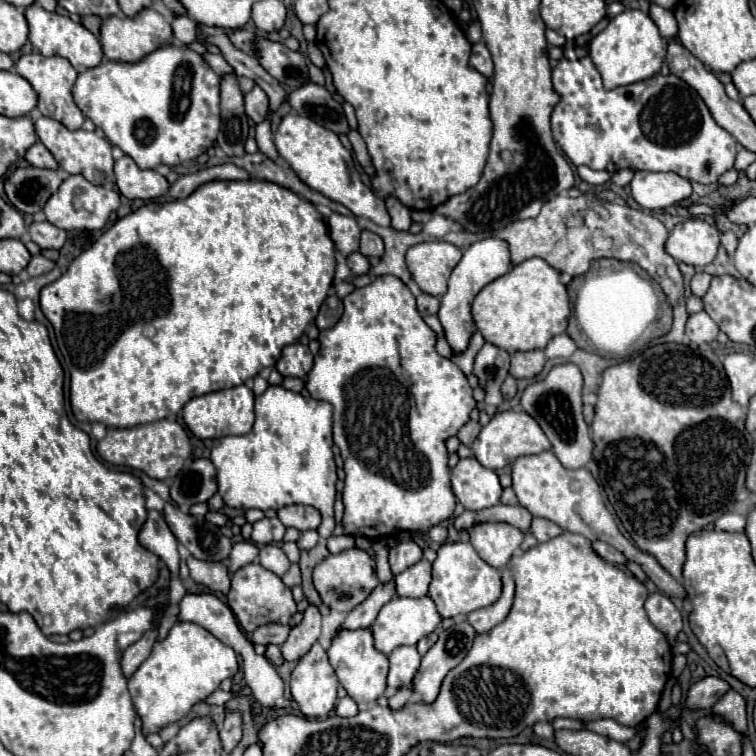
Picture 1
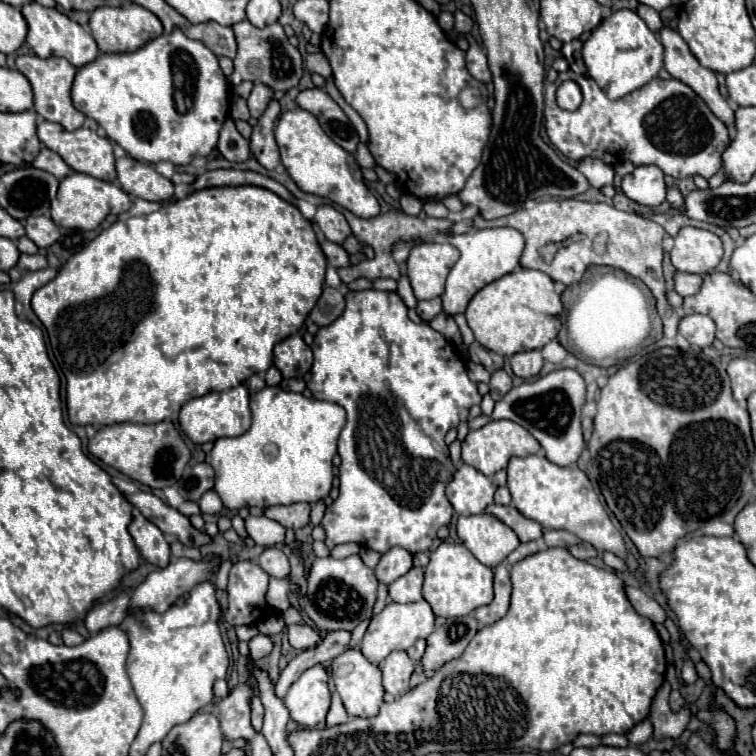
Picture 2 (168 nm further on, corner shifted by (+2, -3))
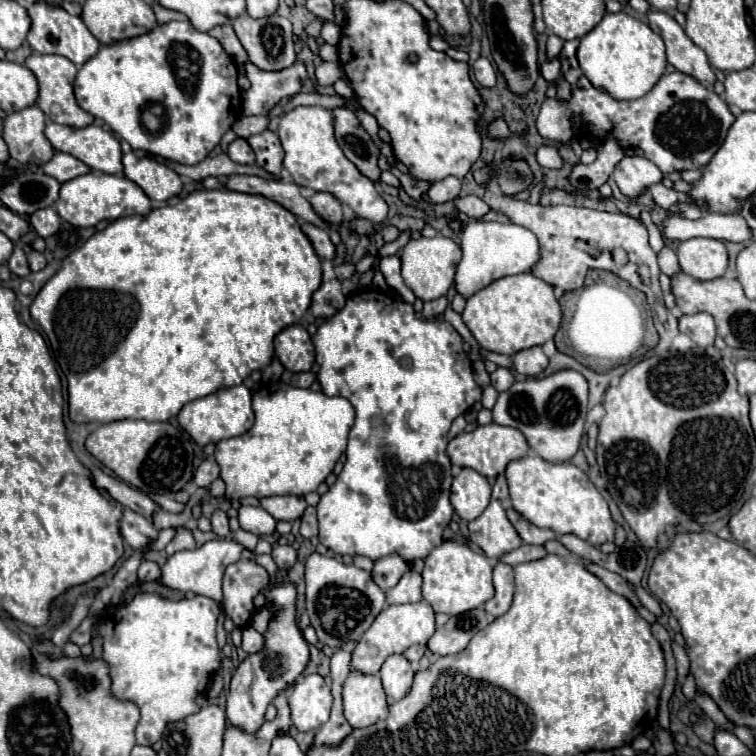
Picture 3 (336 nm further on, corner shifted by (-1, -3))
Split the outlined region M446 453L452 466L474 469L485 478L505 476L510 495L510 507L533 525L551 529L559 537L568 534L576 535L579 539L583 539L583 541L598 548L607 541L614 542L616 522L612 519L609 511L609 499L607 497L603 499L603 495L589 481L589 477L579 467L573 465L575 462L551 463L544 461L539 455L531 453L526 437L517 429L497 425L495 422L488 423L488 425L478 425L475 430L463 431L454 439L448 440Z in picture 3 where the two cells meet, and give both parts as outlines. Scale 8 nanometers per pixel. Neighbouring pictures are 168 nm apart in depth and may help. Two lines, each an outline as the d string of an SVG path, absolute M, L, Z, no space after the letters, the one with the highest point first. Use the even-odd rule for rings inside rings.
M492 422L488 425L478 425L475 430L463 431L454 439L448 440L447 456L452 466L474 469L485 478L498 478L506 471L507 464L516 459L522 459L531 453L526 437L513 427L505 427Z
M534 453L508 463L503 476L508 485L510 507L539 528L551 529L559 537L576 535L599 548L602 543L614 542L616 522L609 511L609 499L603 499L589 477L574 463L551 463Z

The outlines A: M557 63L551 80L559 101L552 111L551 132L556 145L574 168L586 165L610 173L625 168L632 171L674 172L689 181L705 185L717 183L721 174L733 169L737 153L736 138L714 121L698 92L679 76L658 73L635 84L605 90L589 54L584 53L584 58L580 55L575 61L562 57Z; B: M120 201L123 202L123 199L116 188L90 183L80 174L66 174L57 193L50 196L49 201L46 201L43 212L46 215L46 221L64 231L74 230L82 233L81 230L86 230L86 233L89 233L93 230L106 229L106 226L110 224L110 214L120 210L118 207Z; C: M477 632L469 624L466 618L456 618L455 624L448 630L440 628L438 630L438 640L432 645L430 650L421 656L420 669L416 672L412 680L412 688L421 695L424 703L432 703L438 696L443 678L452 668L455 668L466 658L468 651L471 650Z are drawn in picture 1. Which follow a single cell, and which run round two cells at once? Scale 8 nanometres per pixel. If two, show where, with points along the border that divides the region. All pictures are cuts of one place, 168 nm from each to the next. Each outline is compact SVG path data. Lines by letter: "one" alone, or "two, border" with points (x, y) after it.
A: one
B: one
C: one

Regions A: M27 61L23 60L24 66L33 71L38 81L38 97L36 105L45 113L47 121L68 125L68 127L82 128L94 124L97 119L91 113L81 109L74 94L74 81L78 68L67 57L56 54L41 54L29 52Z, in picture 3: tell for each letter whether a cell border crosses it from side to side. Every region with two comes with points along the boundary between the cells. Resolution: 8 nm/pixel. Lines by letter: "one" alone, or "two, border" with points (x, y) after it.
A: one

